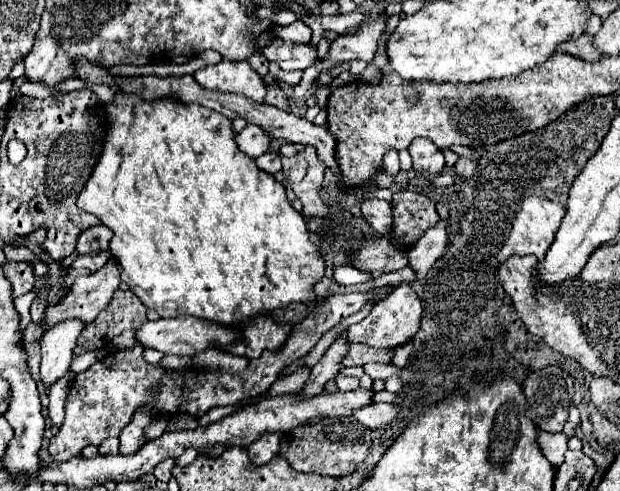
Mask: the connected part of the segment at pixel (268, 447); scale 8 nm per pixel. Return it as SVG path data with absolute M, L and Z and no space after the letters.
M271 432L271 434L267 434L267 436L263 436L263 438L259 438L257 442L253 442L249 448L247 448L247 454L249 454L249 458L251 458L251 462L257 466L263 466L263 464L267 464L277 452L279 452L279 434L275 434L275 432Z

